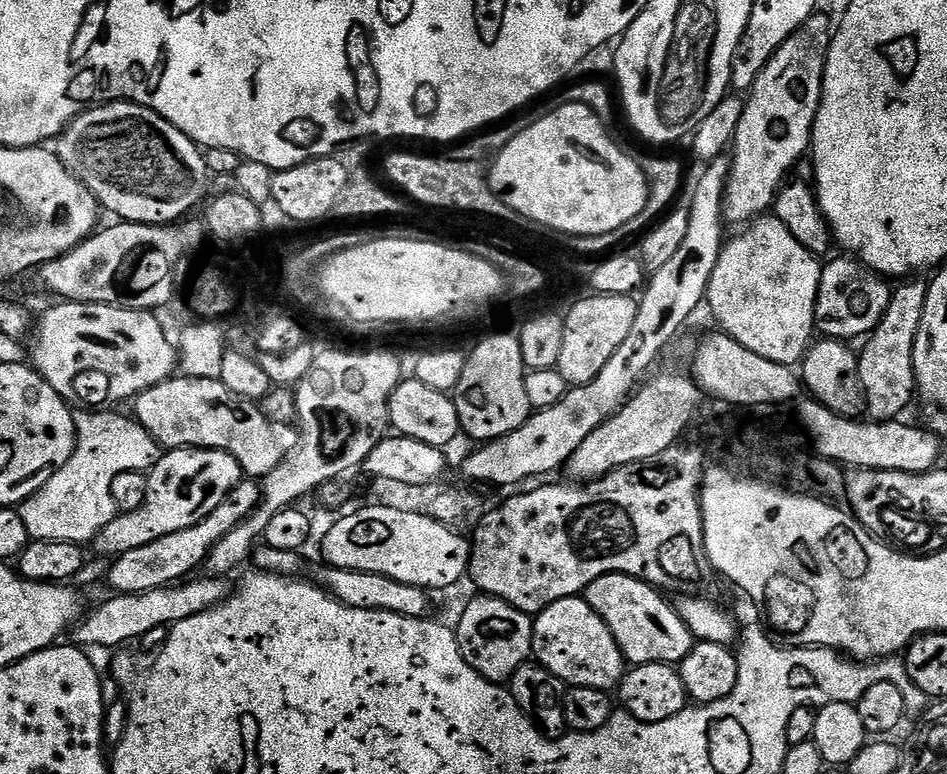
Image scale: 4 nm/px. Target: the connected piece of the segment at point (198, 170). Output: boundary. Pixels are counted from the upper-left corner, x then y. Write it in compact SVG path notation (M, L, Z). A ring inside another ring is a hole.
M114 100L111 104L101 104L97 107L88 109L81 116L77 116L63 132L60 133L54 144L54 151L64 164L66 170L80 180L89 188L96 196L96 201L100 203L101 209L113 212L113 217L119 218L121 221L129 224L158 224L161 226L172 226L177 223L179 216L187 214L191 208L196 208L200 204L200 199L204 196L204 191L208 188L208 180L210 181L210 173L206 162L204 161L204 152L198 145L190 139L186 134L182 134L182 130L178 130L170 122L166 122L166 118L162 118L156 112L150 111L146 106L134 104L130 100Z

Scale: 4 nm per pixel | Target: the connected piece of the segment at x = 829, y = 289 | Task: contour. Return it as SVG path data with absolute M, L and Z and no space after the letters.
M840 254L837 260L831 260L820 269L816 332L829 340L859 341L871 334L878 322L882 322L890 306L893 289L888 288L889 281L885 277L870 271L866 265L847 254Z

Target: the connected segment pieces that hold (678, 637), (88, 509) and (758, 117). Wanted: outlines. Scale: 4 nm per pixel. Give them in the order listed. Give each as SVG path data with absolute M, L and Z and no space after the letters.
M606 574L588 587L586 599L598 615L610 626L625 661L629 665L670 664L679 665L690 654L694 643L686 622L675 607L663 600L657 589L644 580L626 574Z
M78 410L73 413L77 434L74 454L64 467L52 473L46 486L18 508L32 540L91 543L118 514L111 494L114 478L122 473L151 471L163 456L160 444L139 421L114 412Z
M815 11L810 18L806 18L806 22L802 22L802 26L798 26L798 30L794 30L794 34L790 34L790 38L786 38L786 42L782 42L782 46L778 46L778 50L774 54L774 58L770 58L770 62L766 62L766 66L762 70L762 74L758 74L758 78L754 82L752 91L747 93L746 103L744 105L744 113L741 121L738 123L735 139L730 147L730 167L728 169L728 185L724 187L724 223L732 226L732 224L740 224L736 226L744 226L763 216L775 205L776 196L780 193L782 187L789 179L790 173L796 167L796 164L803 161L809 155L812 146L812 127L816 121L818 114L818 106L820 105L820 95L822 94L822 86L824 85L824 67L826 66L826 58L828 57L828 48L832 44L832 33L834 31L833 21L830 20L829 13L824 11Z

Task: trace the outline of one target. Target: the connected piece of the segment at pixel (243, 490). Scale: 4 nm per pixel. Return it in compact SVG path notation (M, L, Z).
M242 478L222 498L218 510L214 510L202 522L190 526L186 530L178 530L178 534L166 534L166 538L158 538L158 542L150 542L147 546L138 546L138 550L130 550L130 554L122 554L111 561L106 584L112 587L113 593L122 596L137 596L150 590L158 590L175 585L185 578L191 577L196 567L207 561L208 555L259 506L262 488L255 479Z

